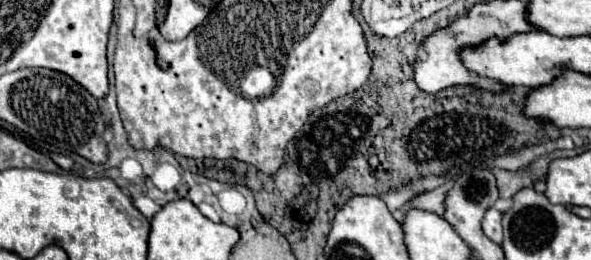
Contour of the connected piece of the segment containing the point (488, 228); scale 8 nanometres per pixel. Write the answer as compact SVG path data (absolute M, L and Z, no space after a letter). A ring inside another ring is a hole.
M488 208L486 214L484 214L484 218L482 218L482 230L484 230L484 234L490 240L494 240L496 244L502 242L502 224L500 224L500 220L502 220L502 214L496 208Z

